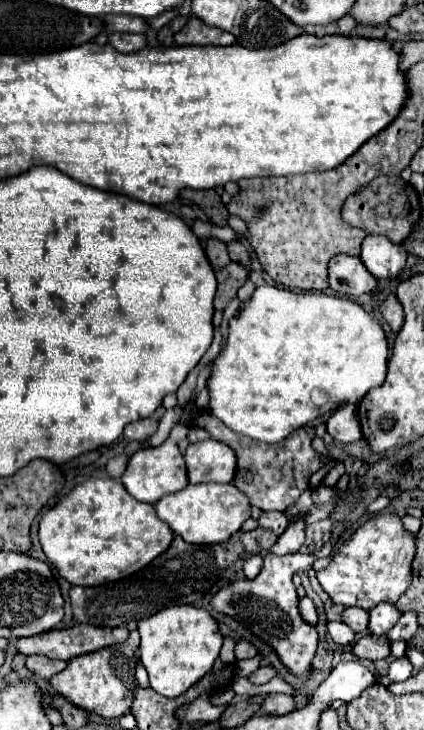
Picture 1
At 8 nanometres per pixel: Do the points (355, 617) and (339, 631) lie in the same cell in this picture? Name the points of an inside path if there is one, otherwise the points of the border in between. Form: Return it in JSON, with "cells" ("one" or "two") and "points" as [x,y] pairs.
{"cells":"two","points":[[341,620],[342,622],[348,624],[349,629],[352,629],[354,630],[354,632],[357,632],[358,636]]}

